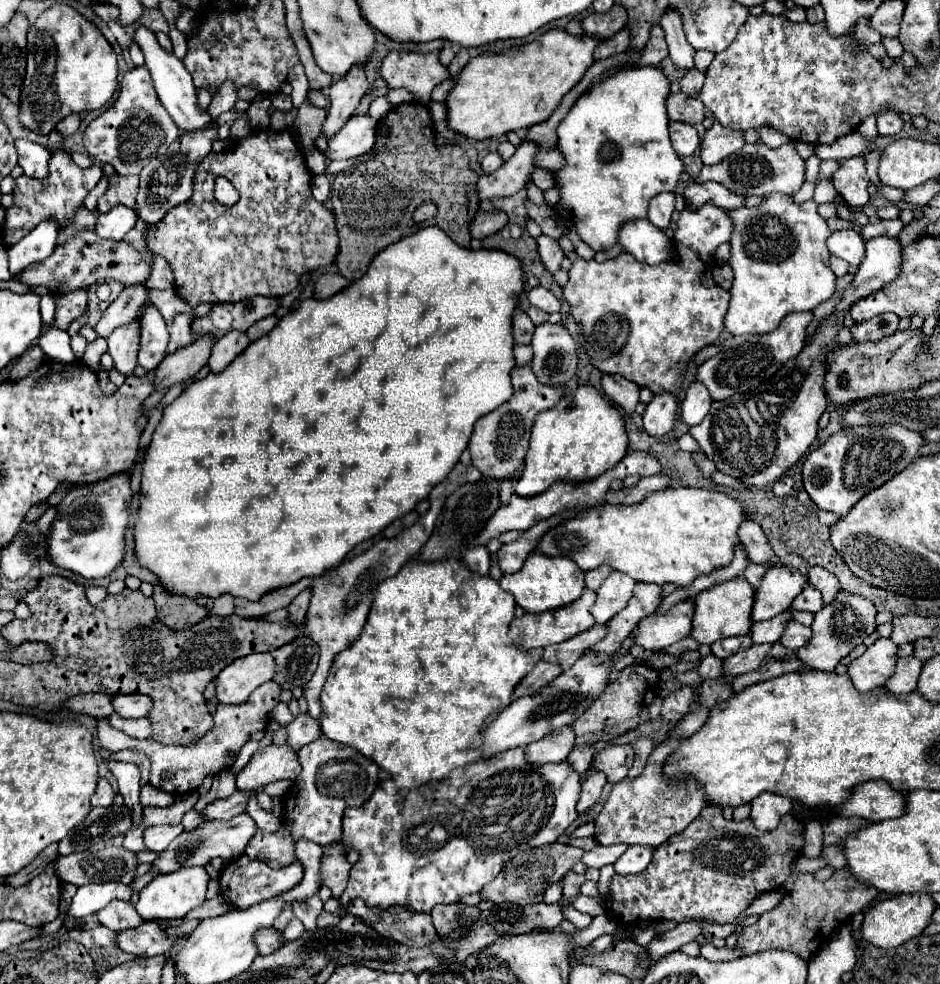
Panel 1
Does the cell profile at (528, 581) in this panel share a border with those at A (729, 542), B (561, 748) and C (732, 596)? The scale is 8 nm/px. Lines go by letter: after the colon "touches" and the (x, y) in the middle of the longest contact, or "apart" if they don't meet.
A: touches (563, 557)
B: apart
C: apart

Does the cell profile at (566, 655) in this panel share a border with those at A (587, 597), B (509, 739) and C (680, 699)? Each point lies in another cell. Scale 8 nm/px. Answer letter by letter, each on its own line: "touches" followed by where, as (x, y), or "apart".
A: touches (570, 637)
B: touches (575, 662)
C: apart

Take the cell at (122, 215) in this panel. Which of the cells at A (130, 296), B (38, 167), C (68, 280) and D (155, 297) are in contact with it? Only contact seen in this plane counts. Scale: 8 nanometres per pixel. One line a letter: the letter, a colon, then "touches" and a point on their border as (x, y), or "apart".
A: apart
B: apart
C: touches (106, 238)
D: apart

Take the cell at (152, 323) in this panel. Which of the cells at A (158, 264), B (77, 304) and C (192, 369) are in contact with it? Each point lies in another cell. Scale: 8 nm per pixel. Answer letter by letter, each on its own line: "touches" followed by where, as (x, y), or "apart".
A: apart
B: apart
C: touches (160, 361)

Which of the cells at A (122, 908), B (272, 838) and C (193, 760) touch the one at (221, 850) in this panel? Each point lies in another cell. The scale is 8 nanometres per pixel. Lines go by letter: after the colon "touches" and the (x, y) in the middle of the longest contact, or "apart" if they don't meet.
A: apart
B: touches (249, 841)
C: apart

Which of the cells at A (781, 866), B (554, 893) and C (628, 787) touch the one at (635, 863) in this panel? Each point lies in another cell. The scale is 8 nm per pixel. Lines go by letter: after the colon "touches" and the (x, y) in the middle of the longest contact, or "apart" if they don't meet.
A: touches (640, 871)
B: apart
C: touches (641, 845)

